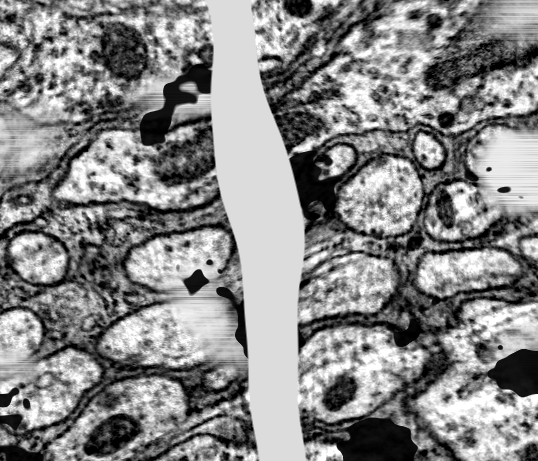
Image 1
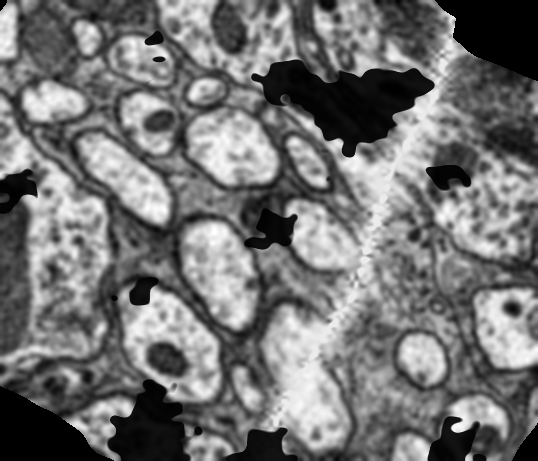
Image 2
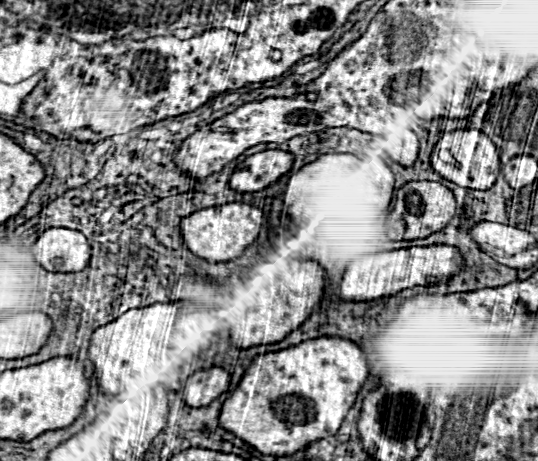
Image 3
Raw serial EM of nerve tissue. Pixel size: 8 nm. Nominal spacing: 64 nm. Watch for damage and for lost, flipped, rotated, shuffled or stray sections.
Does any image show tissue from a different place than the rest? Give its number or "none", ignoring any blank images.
none

